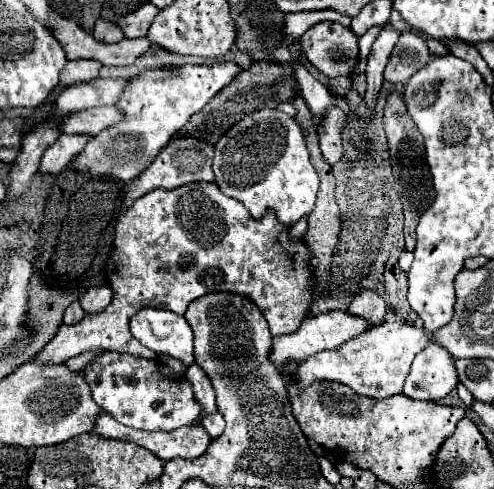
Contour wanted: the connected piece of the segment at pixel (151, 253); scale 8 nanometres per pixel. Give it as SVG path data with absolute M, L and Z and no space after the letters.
M190 182L174 190L152 190L116 218L114 242L106 262L106 280L114 296L112 304L108 304L104 312L86 314L74 326L62 324L56 338L34 360L38 364L62 364L72 356L96 348L154 360L156 354L138 344L138 340L132 336L130 318L146 306L184 314L192 300L210 292L234 292L248 296L262 310L270 324L272 336L290 334L306 320L308 314L308 298L312 298L312 274L308 270L310 258L312 254L308 246L304 242L292 242L288 238L288 226L282 226L272 212L260 220L254 220L238 200L224 196L214 182Z

